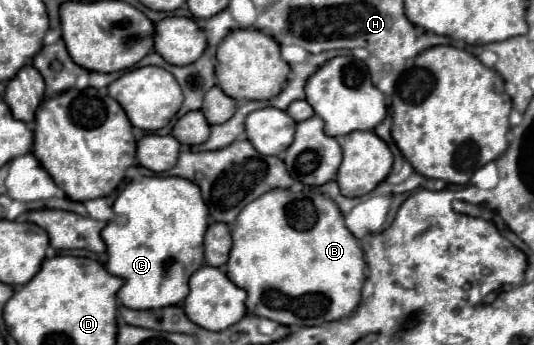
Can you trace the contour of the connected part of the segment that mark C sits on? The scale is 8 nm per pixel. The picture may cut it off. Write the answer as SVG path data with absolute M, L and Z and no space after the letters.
M151 175L127 183L115 199L113 211L117 215L125 215L127 225L117 227L115 223L109 223L101 231L101 237L109 255L105 265L107 271L125 279L125 285L117 293L119 303L129 309L157 309L183 301L189 295L189 275L203 265L203 235L209 225L209 209L201 199L201 189L195 183L189 183L189 179Z

